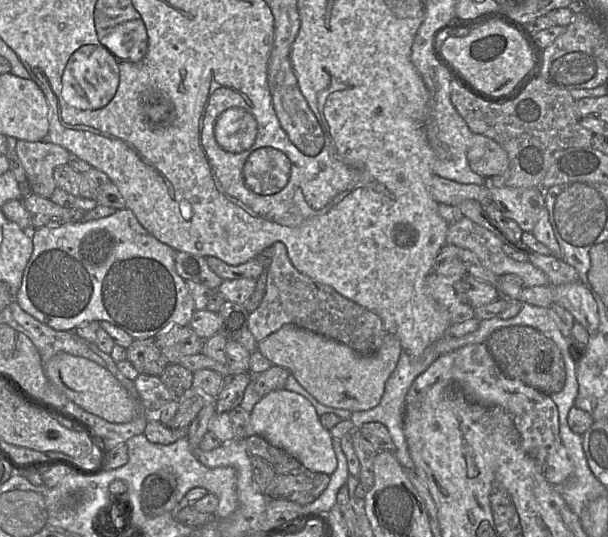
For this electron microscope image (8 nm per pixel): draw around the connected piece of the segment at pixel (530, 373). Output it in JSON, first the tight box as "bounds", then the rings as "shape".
{"bounds":[486,326,566,394],"shape":[[[509,326],[495,330],[486,340],[488,350],[501,371],[545,394],[560,392],[566,381],[564,357],[557,344],[529,326]]]}

